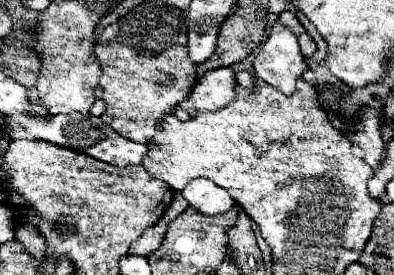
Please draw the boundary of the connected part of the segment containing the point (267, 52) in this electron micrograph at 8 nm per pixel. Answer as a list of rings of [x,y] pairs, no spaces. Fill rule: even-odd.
[[[280,20],[274,22],[268,40],[254,58],[254,74],[266,84],[290,96],[296,90],[296,80],[308,70],[308,62],[300,52],[298,38]]]

